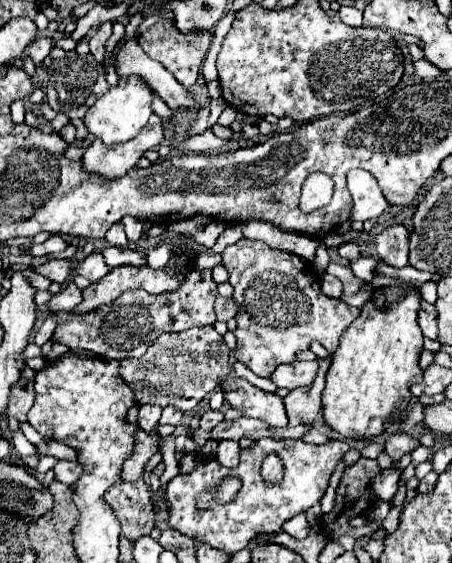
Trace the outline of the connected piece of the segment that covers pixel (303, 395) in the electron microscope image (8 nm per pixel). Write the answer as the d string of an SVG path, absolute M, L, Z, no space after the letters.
M320 359L320 371L316 375L312 389L294 389L284 397L284 405L288 411L288 425L296 427L302 423L312 423L316 415L322 411L322 385L326 379L326 371L330 367L330 359Z

